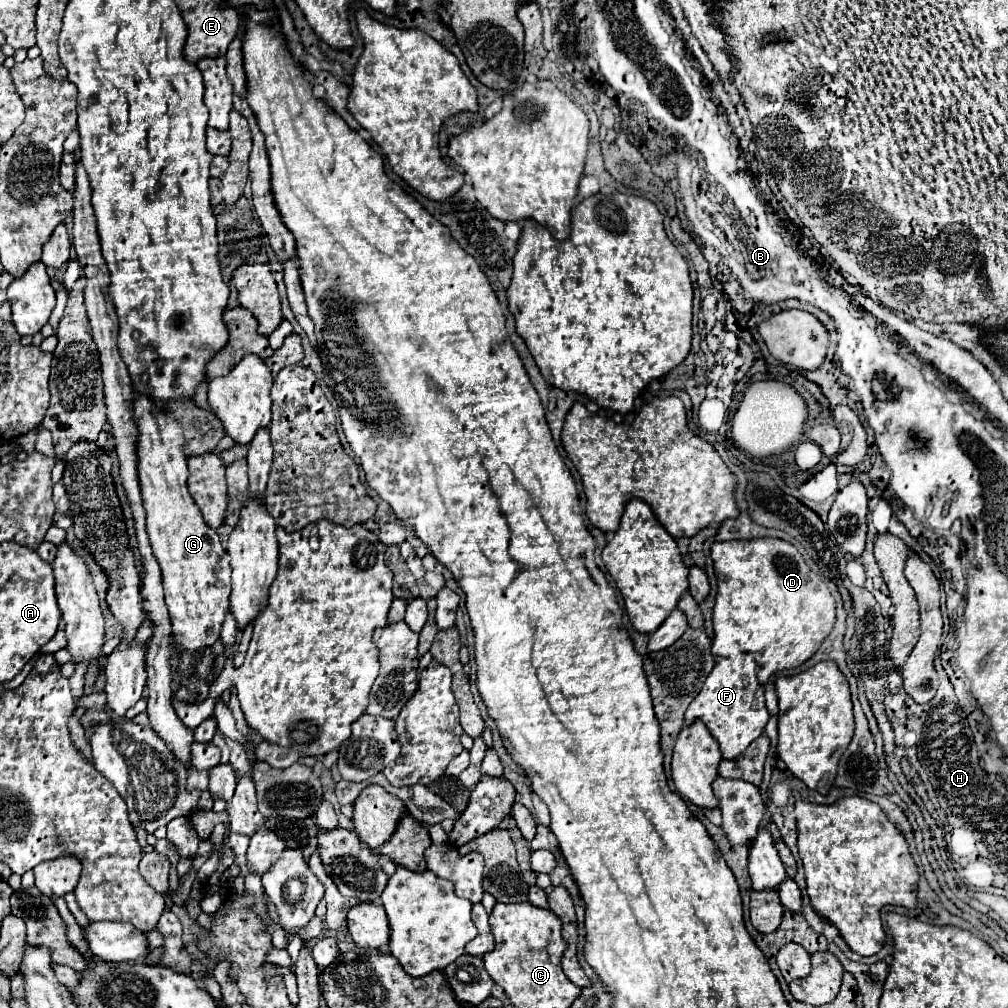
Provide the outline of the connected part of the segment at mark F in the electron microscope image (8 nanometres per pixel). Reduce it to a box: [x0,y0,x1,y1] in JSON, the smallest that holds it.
[686,655,770,759]

